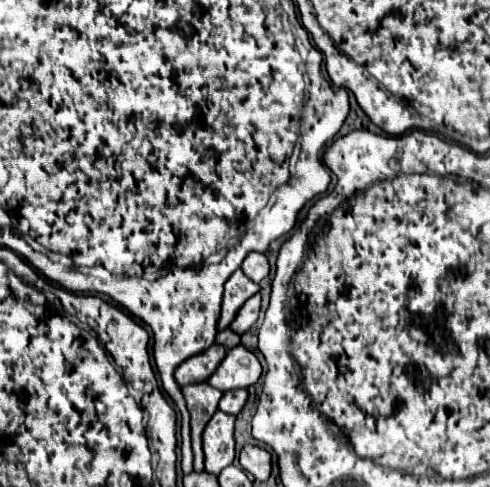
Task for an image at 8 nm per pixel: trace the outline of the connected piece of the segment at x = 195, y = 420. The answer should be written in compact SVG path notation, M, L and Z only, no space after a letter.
M193 383L183 387L183 395L187 401L187 409L191 413L191 445L193 445L193 469L203 471L203 449L201 449L201 433L207 421L217 411L217 403L221 399L221 391L213 389L209 383Z

